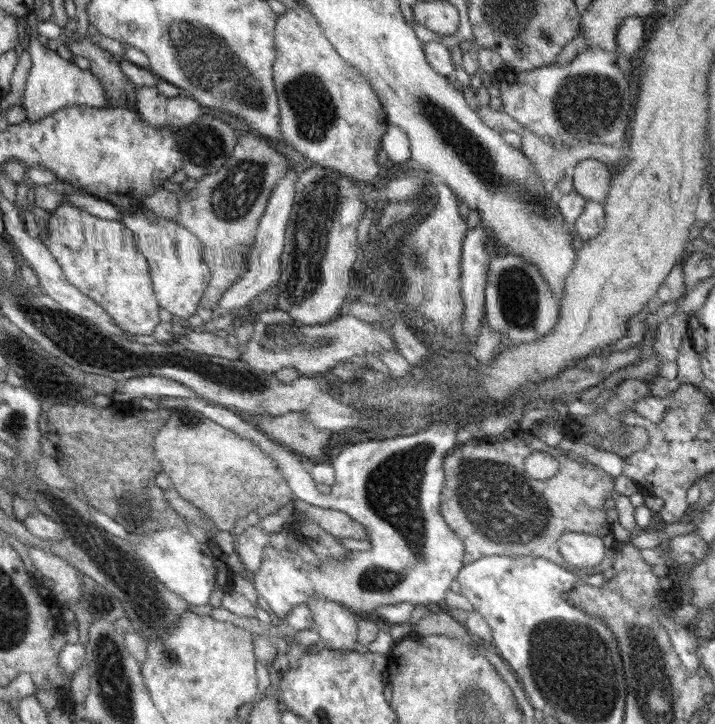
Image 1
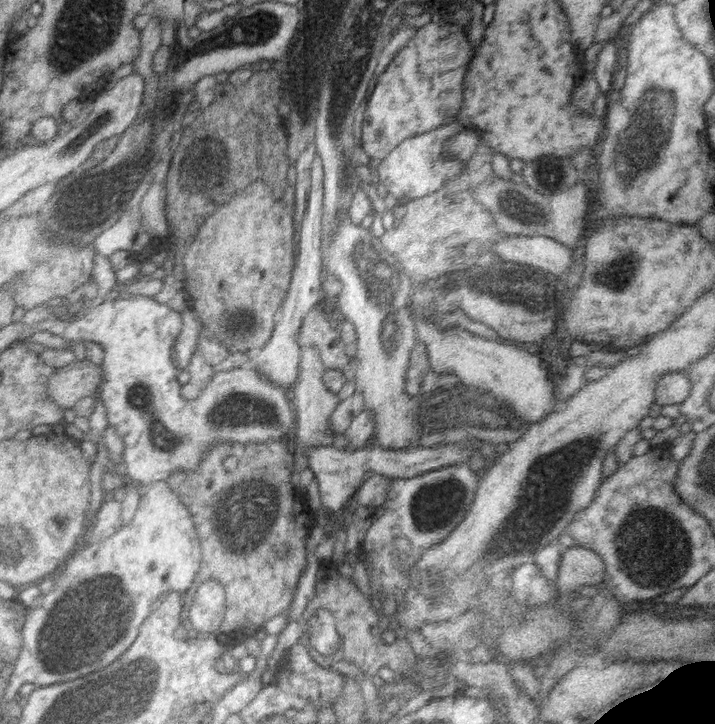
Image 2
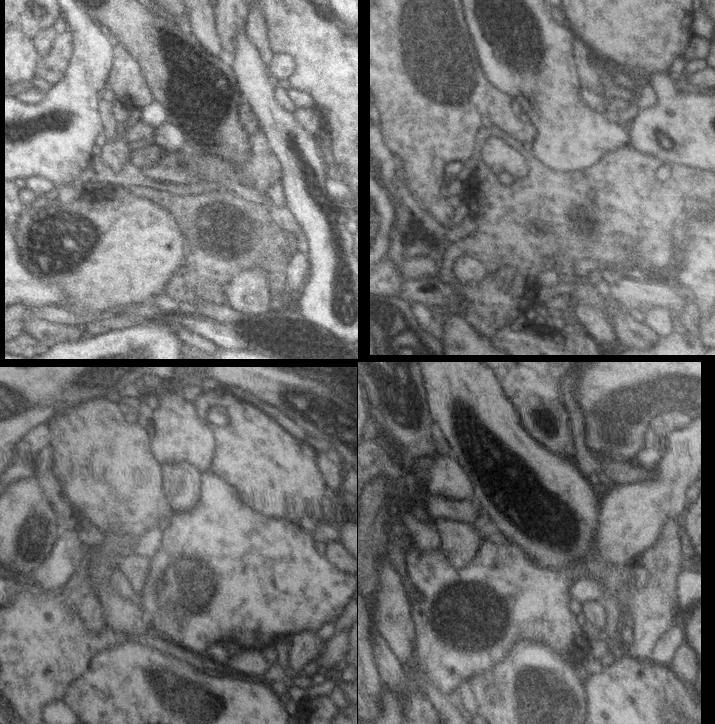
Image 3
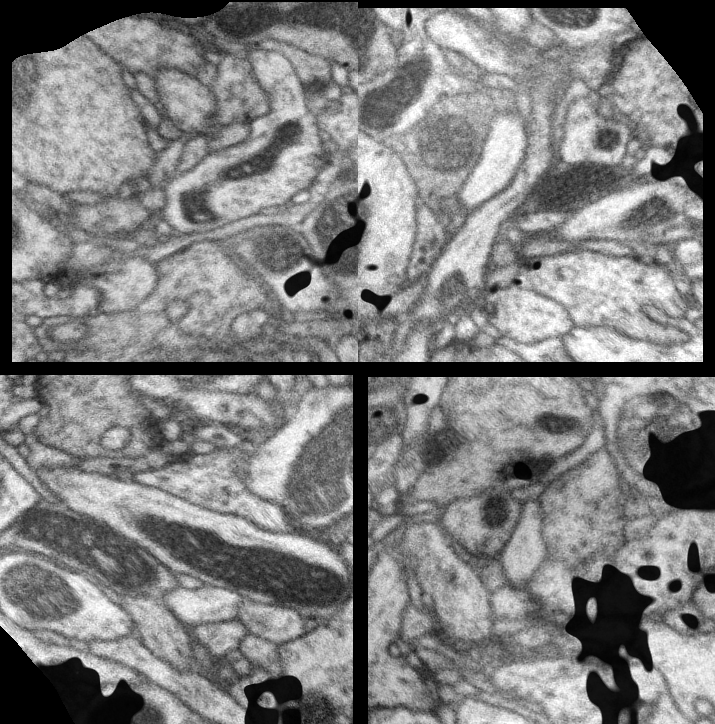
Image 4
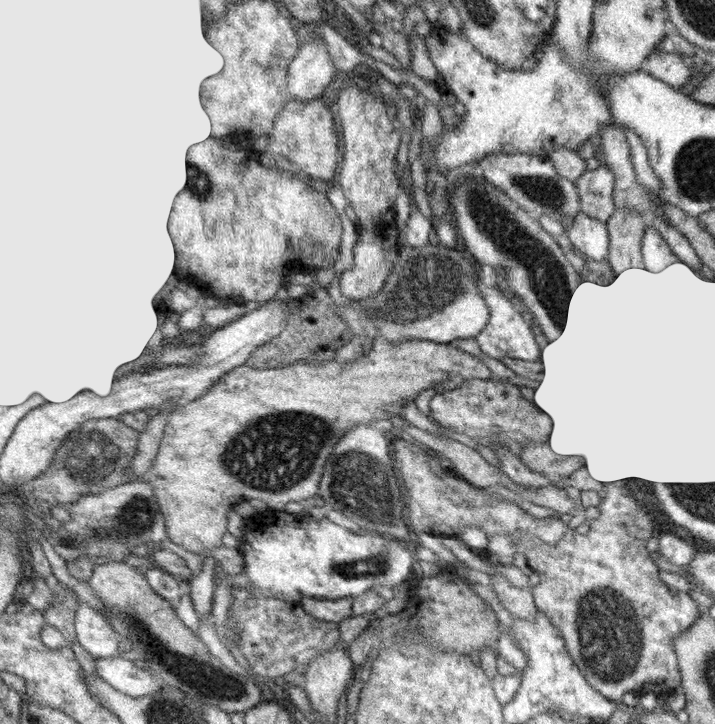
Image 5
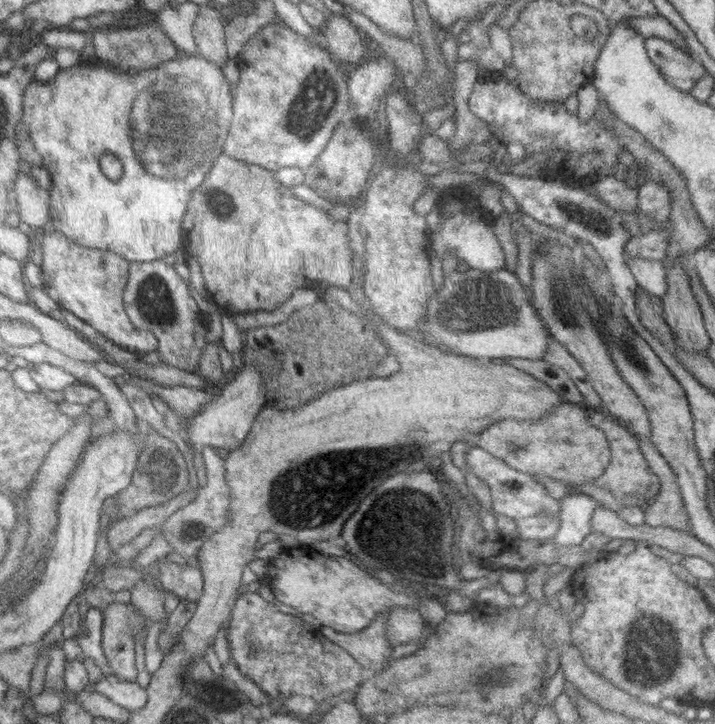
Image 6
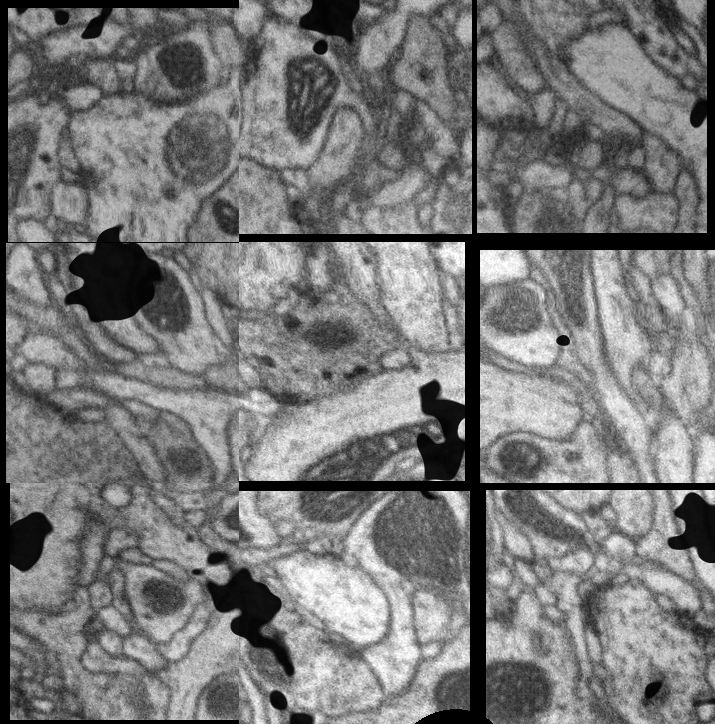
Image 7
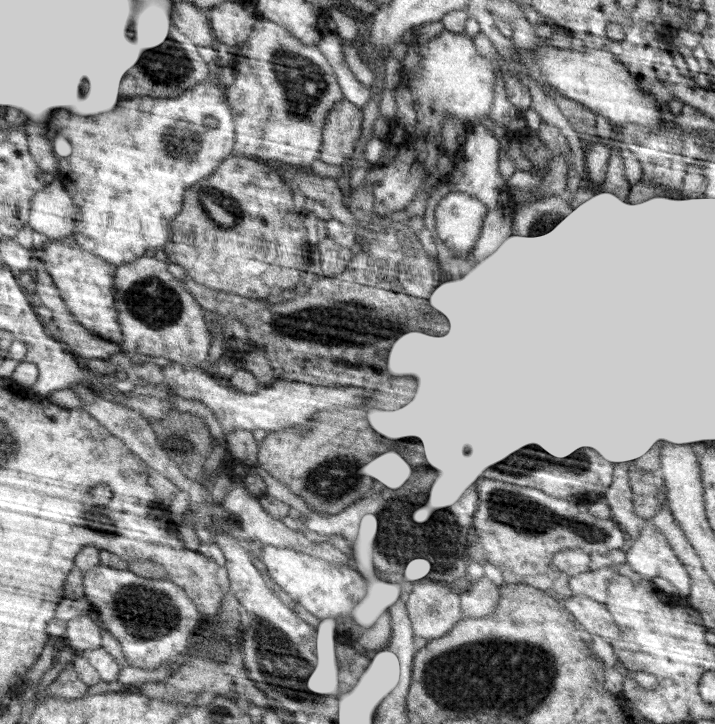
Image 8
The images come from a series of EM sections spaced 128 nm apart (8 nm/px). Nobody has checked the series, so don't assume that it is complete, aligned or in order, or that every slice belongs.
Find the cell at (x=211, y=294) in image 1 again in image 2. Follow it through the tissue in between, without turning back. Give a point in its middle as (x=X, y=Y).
(x=516, y=210)

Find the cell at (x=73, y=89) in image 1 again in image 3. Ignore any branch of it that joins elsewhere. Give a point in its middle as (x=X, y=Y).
(x=305, y=648)

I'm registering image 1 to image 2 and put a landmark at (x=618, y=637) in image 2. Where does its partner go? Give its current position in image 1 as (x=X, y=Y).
(x=672, y=159)

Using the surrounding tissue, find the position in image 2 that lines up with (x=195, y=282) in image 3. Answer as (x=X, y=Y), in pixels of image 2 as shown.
(x=266, y=187)

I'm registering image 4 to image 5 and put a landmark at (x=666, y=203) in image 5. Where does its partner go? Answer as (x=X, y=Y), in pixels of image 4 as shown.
(x=138, y=668)

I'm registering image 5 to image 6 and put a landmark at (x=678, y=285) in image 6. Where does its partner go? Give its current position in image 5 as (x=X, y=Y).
(x=625, y=254)

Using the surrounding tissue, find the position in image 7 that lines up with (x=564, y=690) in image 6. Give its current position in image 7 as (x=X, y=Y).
(x=577, y=716)

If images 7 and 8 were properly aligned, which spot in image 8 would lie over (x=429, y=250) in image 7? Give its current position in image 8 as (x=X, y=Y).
(x=435, y=247)

